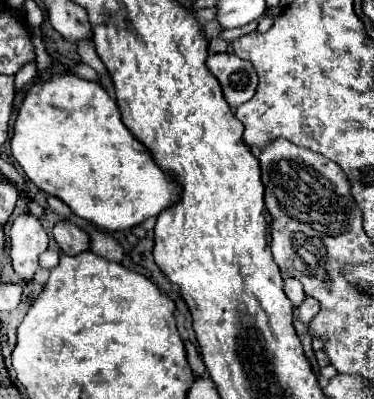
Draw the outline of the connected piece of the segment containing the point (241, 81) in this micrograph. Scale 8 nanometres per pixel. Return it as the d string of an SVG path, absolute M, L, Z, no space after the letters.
M214 53L208 57L206 65L220 81L224 97L232 109L254 97L258 75L250 61L240 59L234 53Z

